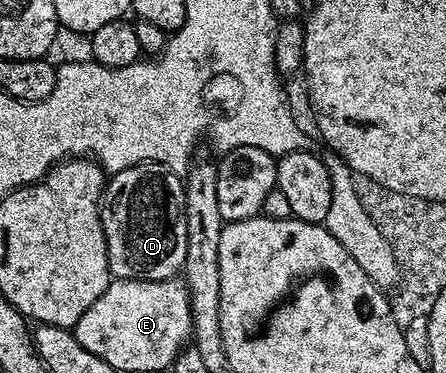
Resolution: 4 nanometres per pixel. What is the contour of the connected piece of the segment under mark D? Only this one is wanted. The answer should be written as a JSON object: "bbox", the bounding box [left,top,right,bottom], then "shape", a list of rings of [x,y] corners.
{"bbox":[102,162,188,282],"shape":[[[155,162],[124,168],[102,191],[102,227],[114,278],[159,282],[181,271],[188,248],[186,188],[183,179]]]}

